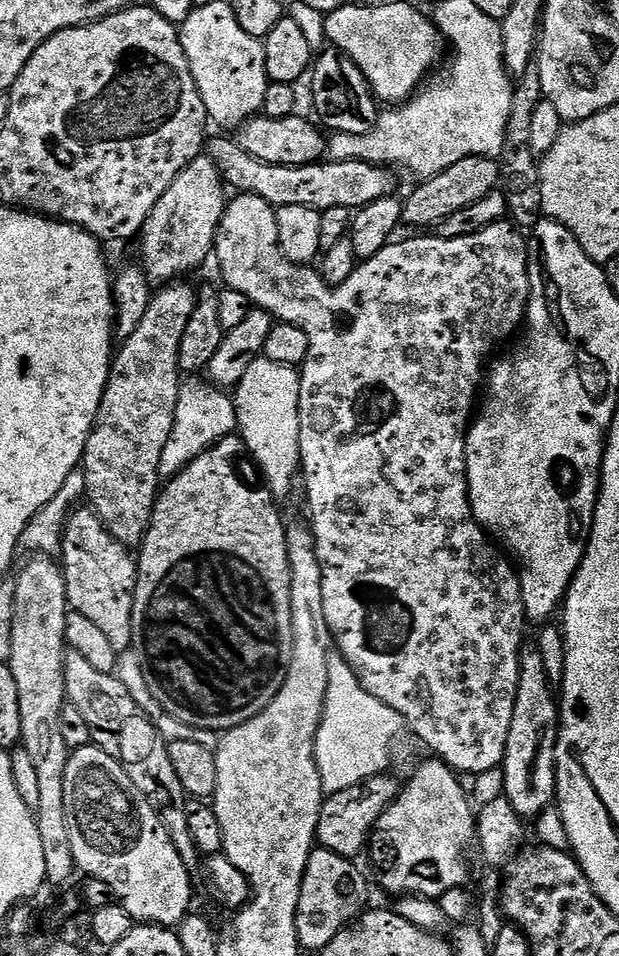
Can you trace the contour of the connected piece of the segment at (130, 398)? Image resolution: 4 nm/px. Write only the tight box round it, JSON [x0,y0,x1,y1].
[82,282,197,546]

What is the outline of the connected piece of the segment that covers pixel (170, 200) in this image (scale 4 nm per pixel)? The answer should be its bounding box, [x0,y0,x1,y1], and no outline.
[138,154,226,282]

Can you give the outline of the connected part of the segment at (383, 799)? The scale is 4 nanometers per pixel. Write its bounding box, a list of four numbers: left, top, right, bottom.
[316,779,402,861]

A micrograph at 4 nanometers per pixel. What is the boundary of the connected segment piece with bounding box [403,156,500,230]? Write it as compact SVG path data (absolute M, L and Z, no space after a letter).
M471 156L462 158L462 162L454 162L442 174L427 177L403 201L403 223L409 224L412 230L432 230L437 224L450 218L450 214L458 214L458 210L466 210L466 206L474 206L474 202L482 202L486 194L497 191L500 187L500 162L490 156Z

